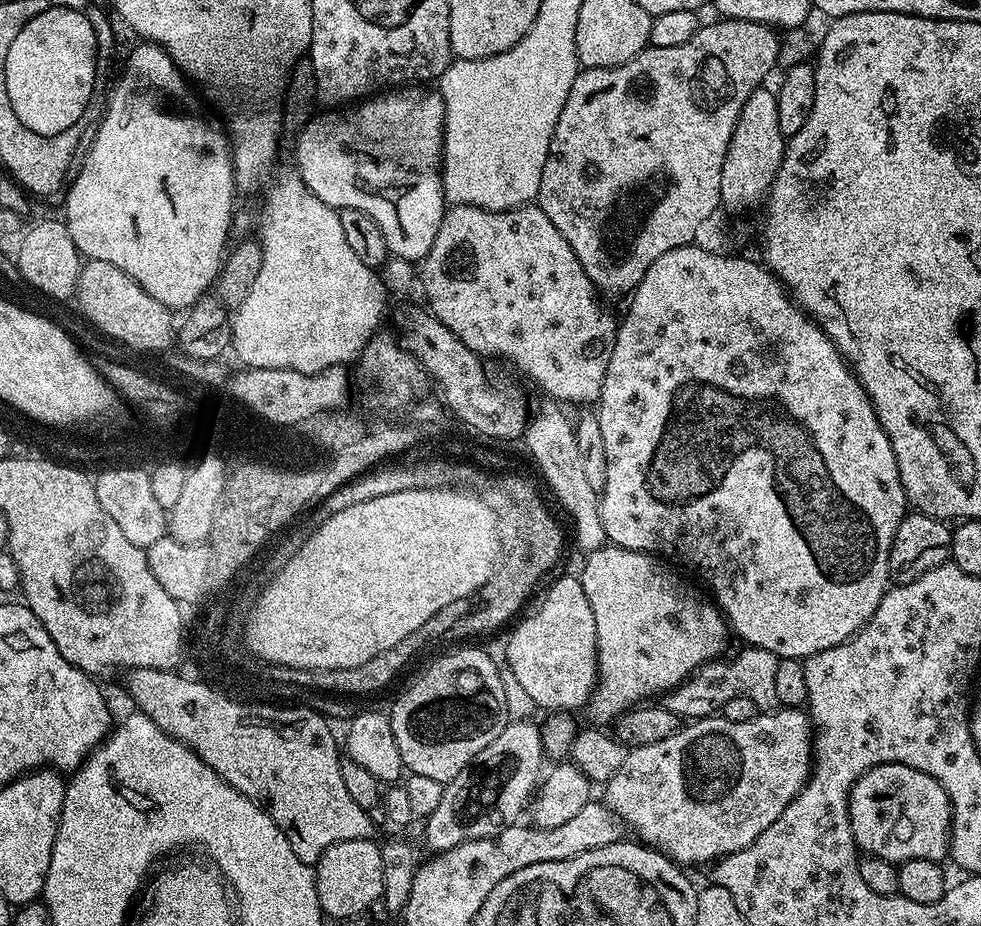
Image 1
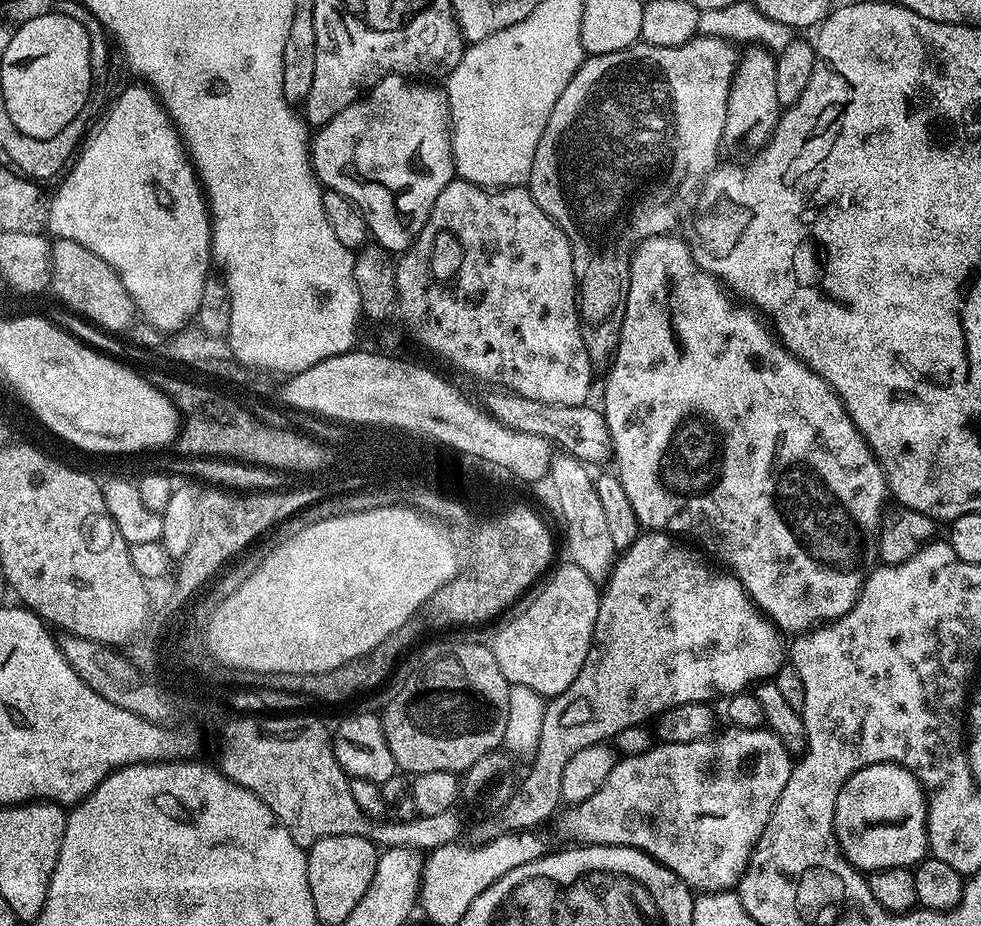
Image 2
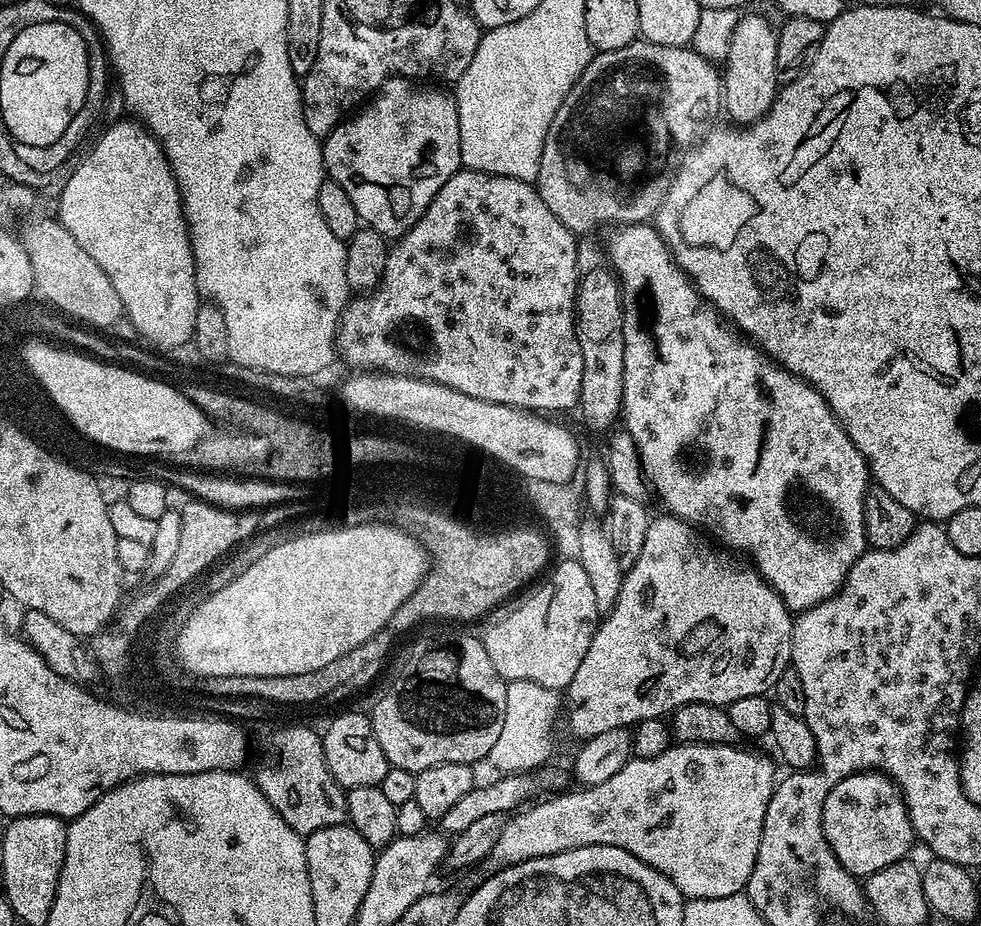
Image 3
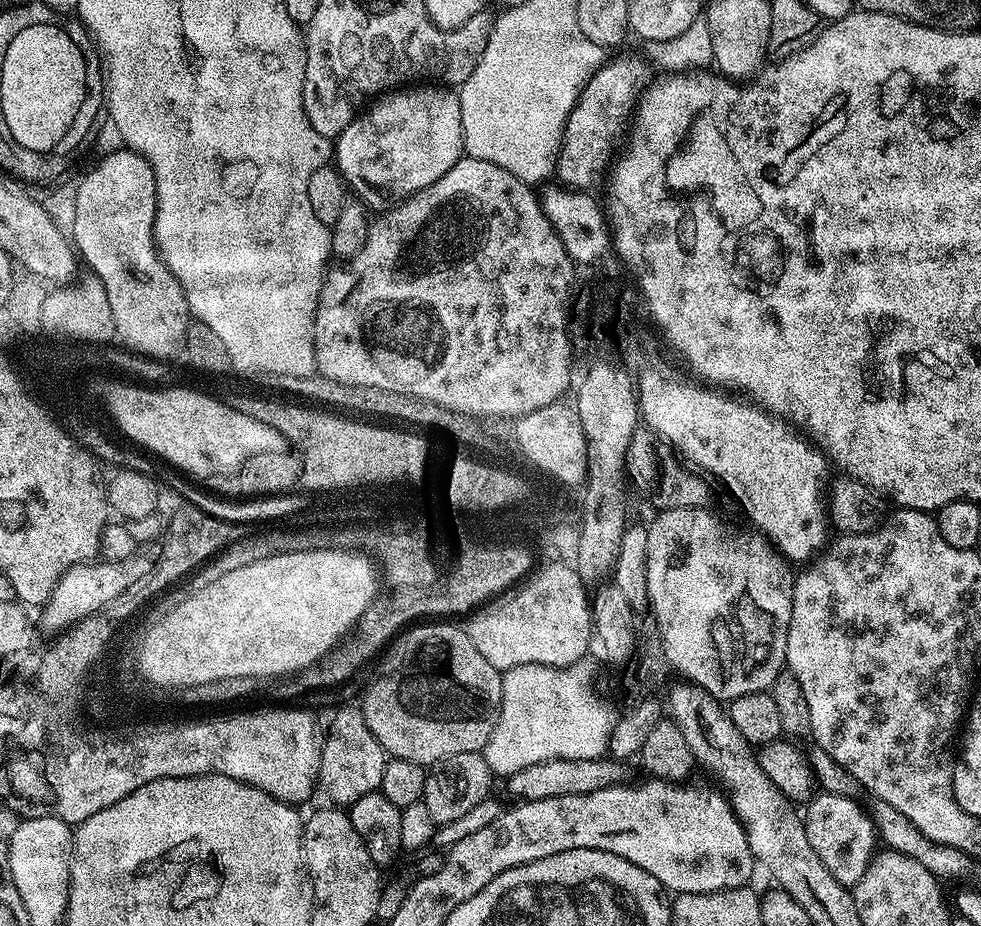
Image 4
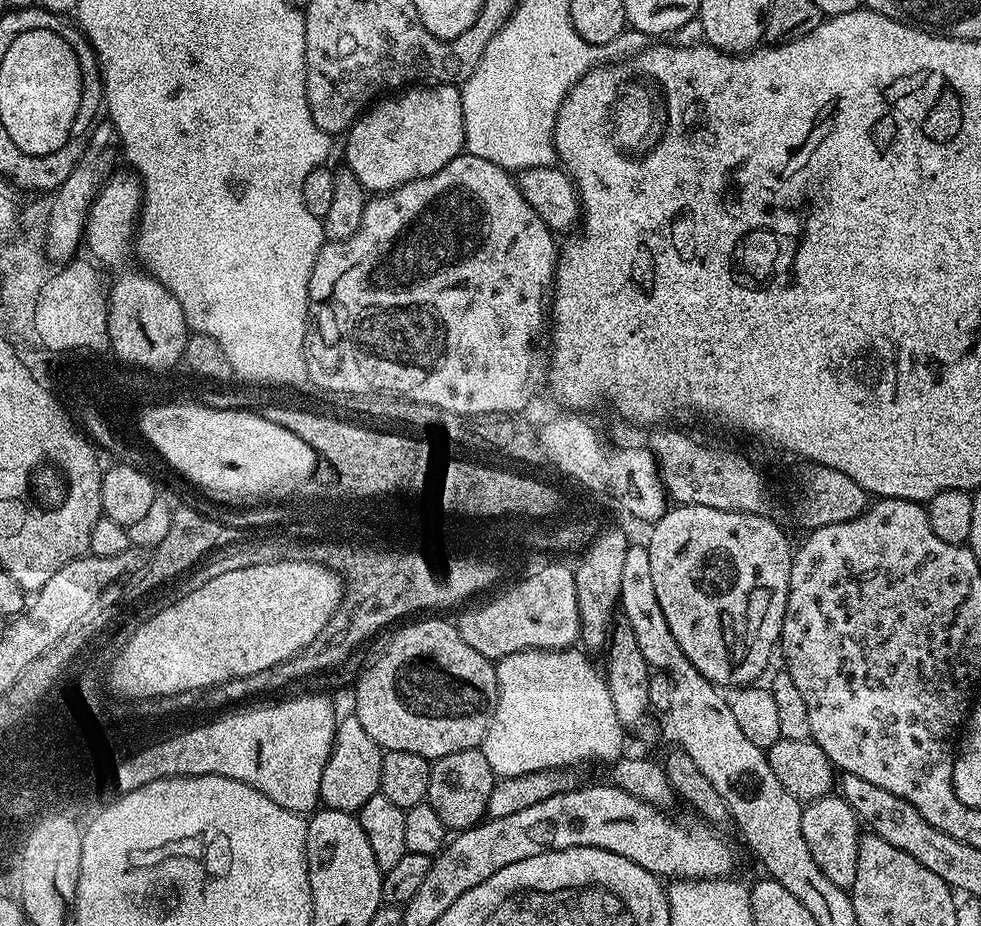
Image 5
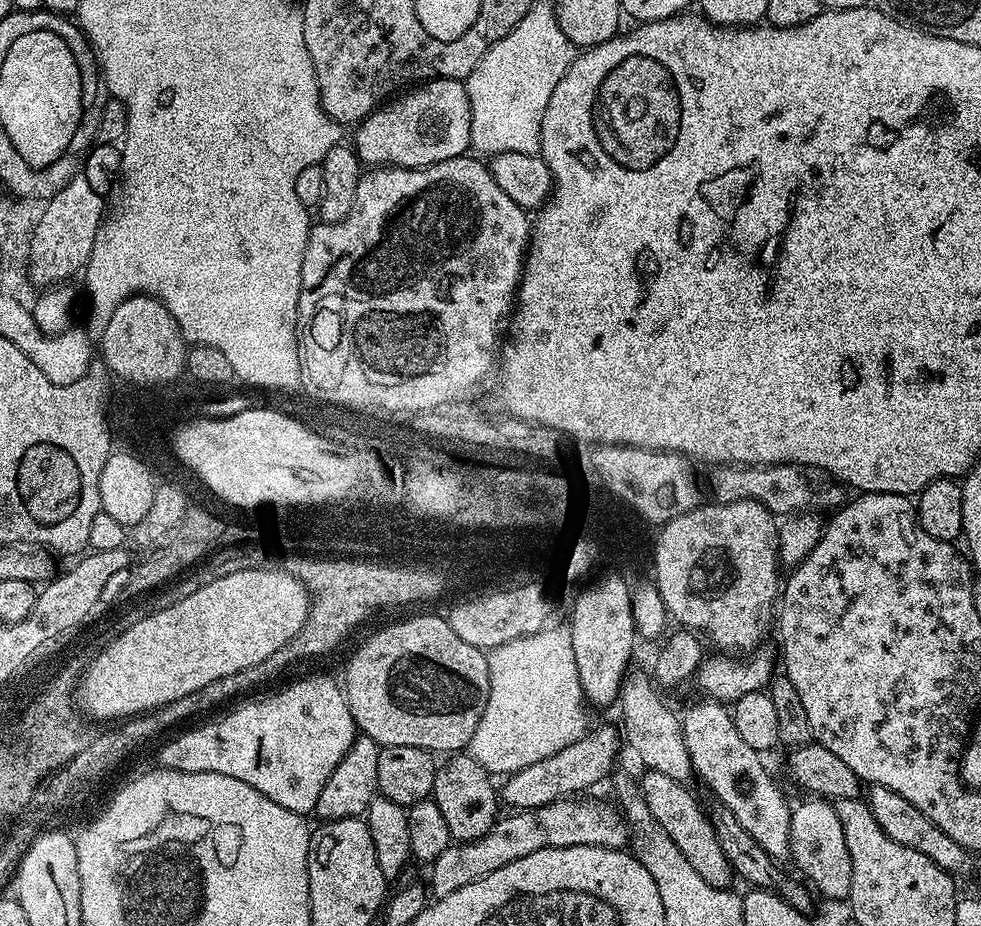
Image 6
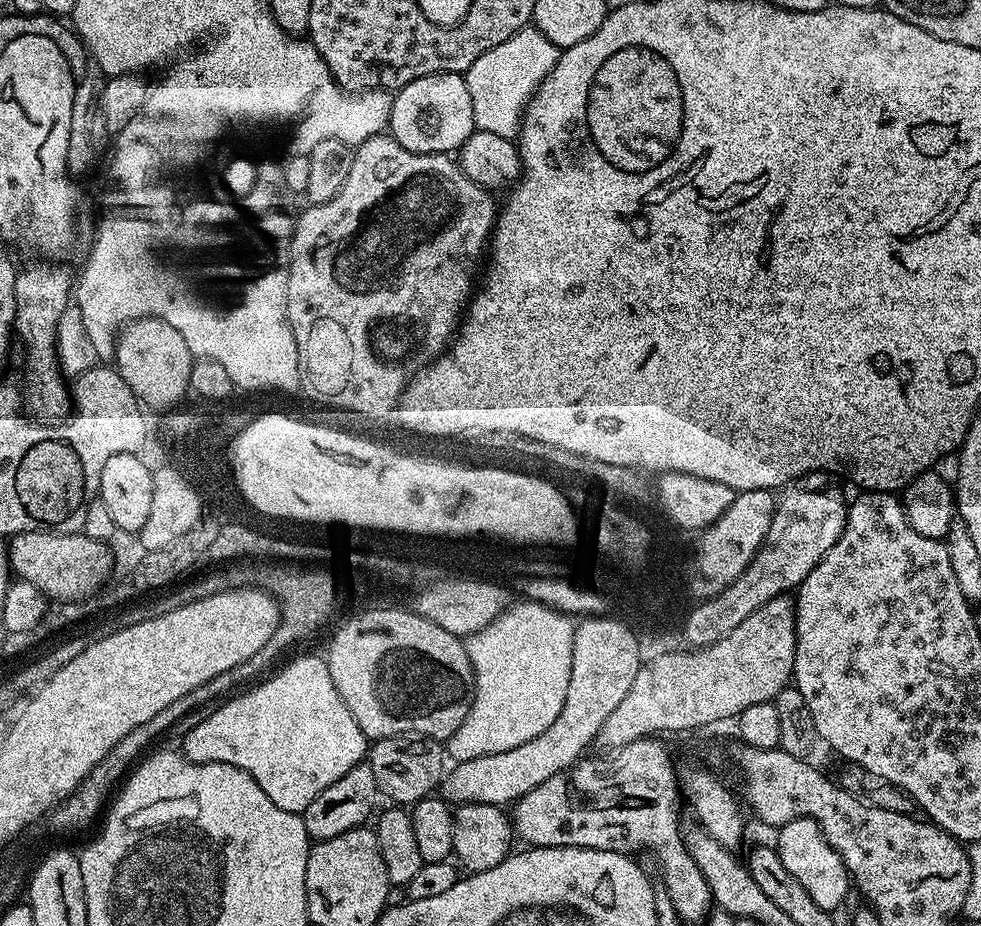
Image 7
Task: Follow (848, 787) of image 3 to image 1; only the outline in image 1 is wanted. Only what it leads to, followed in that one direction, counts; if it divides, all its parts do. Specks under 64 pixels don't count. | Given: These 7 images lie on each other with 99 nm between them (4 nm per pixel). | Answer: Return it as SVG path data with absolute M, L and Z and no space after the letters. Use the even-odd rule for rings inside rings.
M879 764L848 793L848 828L861 853L893 862L943 861L949 855L953 810L948 791L930 774L905 764Z

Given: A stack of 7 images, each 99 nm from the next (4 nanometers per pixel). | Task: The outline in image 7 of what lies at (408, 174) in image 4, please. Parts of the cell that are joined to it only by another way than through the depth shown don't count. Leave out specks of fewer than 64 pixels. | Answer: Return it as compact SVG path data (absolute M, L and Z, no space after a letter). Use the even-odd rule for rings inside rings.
M439 72L414 78L392 98L390 135L406 150L422 154L452 154L478 128L478 104L472 101L465 77L458 72Z

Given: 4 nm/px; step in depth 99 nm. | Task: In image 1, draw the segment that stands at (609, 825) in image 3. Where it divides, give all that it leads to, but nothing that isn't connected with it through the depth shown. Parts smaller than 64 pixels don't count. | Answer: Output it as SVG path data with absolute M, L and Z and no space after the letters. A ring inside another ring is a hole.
M781 707L779 710L757 714L750 722L730 722L723 714L715 716L705 716L703 720L693 720L687 726L672 737L663 738L653 745L642 745L633 747L629 751L626 762L622 762L622 767L618 769L618 774L614 774L608 779L606 787L603 789L603 803L607 804L612 815L618 817L629 829L637 832L639 839L645 845L651 846L657 852L663 852L669 860L677 865L684 864L705 864L711 865L724 856L729 856L735 852L740 852L746 846L750 846L781 814L790 806L791 802L804 789L808 782L808 777L812 774L814 767L814 725L807 711L798 708Z

